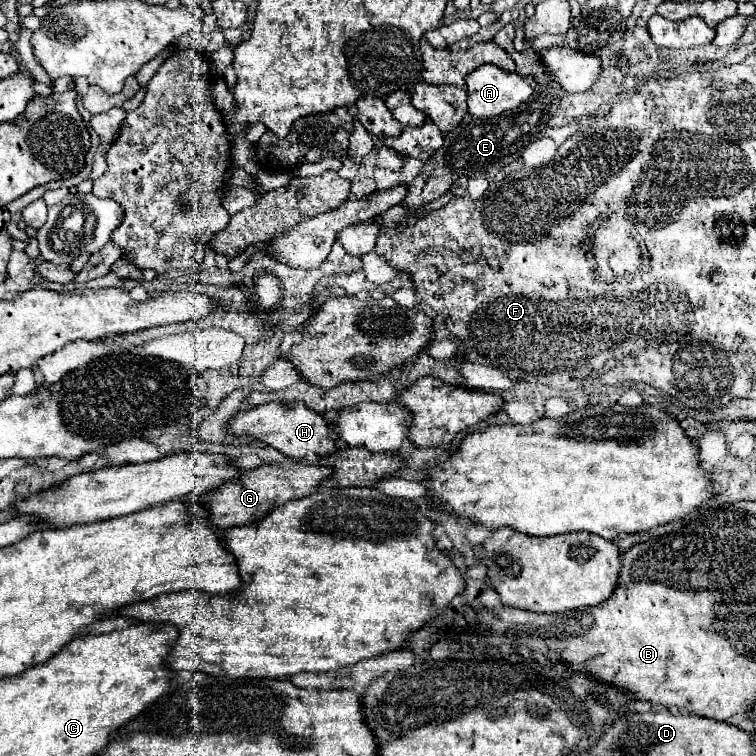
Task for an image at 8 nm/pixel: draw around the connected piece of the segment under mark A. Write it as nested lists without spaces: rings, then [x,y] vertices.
[[[484,64],[466,76],[468,112],[476,118],[490,118],[506,110],[514,110],[532,96],[534,86],[536,86],[534,76],[520,76],[516,72],[504,72],[496,64]]]

